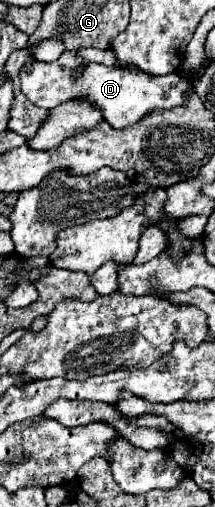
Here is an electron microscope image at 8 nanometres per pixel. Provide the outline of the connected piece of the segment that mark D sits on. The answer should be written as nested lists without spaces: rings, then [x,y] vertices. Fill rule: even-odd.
[[[66,50],[56,62],[40,62],[40,60],[26,60],[26,64],[20,70],[20,82],[22,92],[32,100],[36,106],[44,110],[52,110],[62,102],[68,100],[86,100],[94,104],[104,120],[120,130],[126,126],[136,124],[140,118],[144,118],[154,108],[174,108],[178,104],[184,104],[190,96],[190,82],[182,78],[178,72],[166,74],[166,76],[148,76],[144,72],[132,72],[120,66],[104,66],[96,62],[84,62],[76,56],[76,52]],[[82,68],[78,76],[74,76],[74,70]]]

